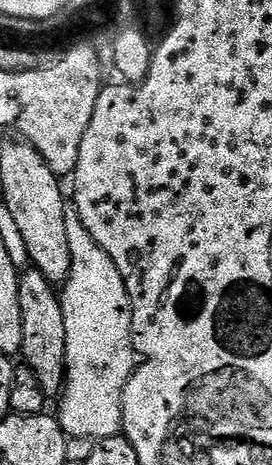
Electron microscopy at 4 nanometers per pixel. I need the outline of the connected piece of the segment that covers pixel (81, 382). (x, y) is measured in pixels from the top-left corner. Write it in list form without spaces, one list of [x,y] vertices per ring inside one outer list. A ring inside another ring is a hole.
[[[65,205],[66,237],[70,240],[72,271],[63,283],[60,303],[66,316],[68,377],[58,399],[60,427],[69,439],[114,438],[121,433],[124,389],[138,365],[132,346],[132,305],[118,264],[86,232],[75,205]]]

